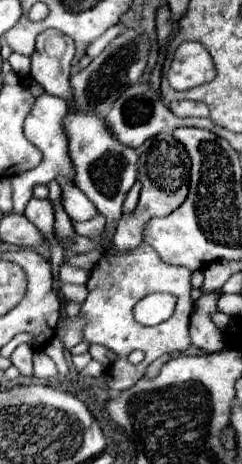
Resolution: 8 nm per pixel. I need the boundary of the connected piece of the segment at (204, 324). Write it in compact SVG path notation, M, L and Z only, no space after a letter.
M204 293L196 303L190 317L190 339L192 345L206 349L210 353L220 351L222 345L216 341L216 325L212 325L210 313L216 309L216 299L220 293Z

